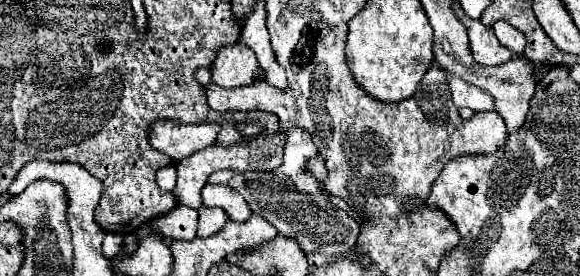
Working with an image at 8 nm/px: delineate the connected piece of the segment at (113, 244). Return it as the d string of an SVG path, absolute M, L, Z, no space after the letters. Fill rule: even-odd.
M107 233L102 243L103 254L107 259L112 259L120 250L120 234Z

